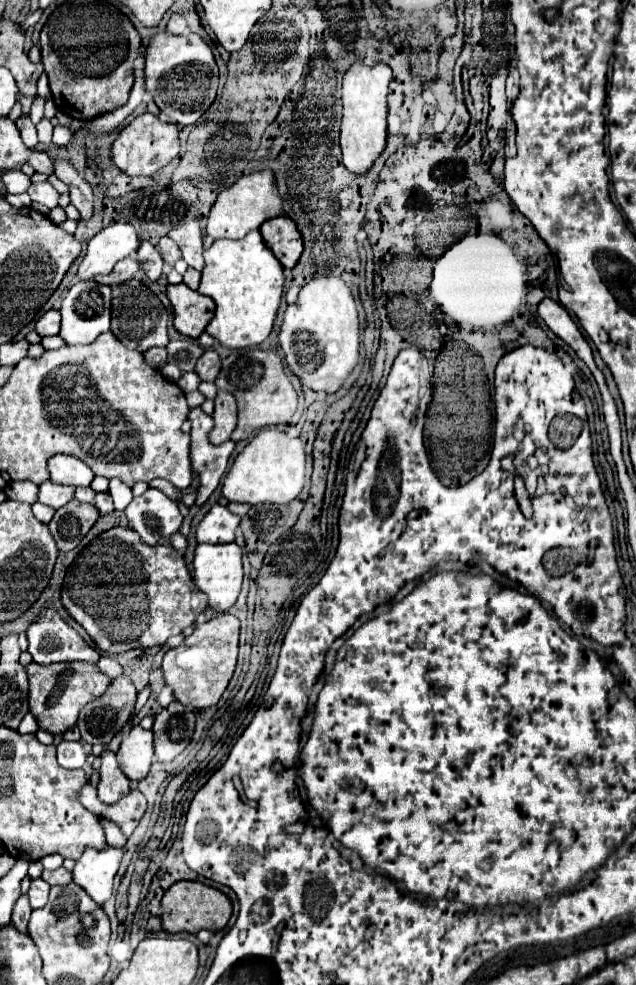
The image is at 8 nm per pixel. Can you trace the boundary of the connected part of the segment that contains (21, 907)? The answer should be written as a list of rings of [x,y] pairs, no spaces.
[[[21,894],[15,902],[15,908],[13,908],[13,924],[15,924],[15,928],[19,928],[19,932],[27,932],[29,916],[31,916],[29,898],[27,898],[27,894]]]

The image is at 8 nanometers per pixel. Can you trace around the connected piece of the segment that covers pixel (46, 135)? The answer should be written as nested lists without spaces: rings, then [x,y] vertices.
[[[43,118],[43,120],[37,124],[37,132],[39,132],[39,142],[41,142],[41,144],[51,144],[51,132],[53,132],[51,120]]]

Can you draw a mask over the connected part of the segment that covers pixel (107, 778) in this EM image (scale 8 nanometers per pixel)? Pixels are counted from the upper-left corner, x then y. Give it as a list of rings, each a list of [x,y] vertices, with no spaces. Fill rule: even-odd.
[[[107,746],[101,752],[101,780],[97,784],[99,790],[99,800],[105,804],[115,804],[117,800],[125,798],[131,792],[131,780],[121,772],[115,752],[109,750]]]

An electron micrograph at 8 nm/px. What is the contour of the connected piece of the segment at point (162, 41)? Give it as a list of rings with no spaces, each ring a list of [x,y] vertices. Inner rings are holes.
[[[167,32],[155,34],[145,50],[145,80],[161,112],[177,124],[195,124],[211,106],[217,92],[217,64],[209,44],[197,34],[173,36]]]

